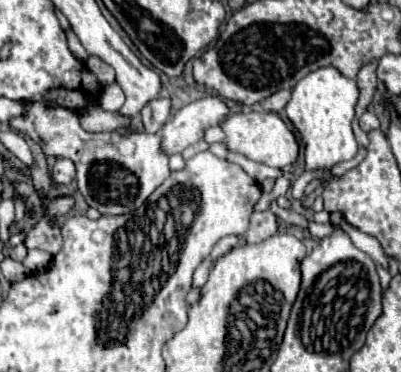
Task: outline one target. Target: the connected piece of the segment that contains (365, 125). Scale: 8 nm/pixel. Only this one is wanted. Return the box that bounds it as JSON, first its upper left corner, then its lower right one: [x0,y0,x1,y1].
[358,111,380,133]

